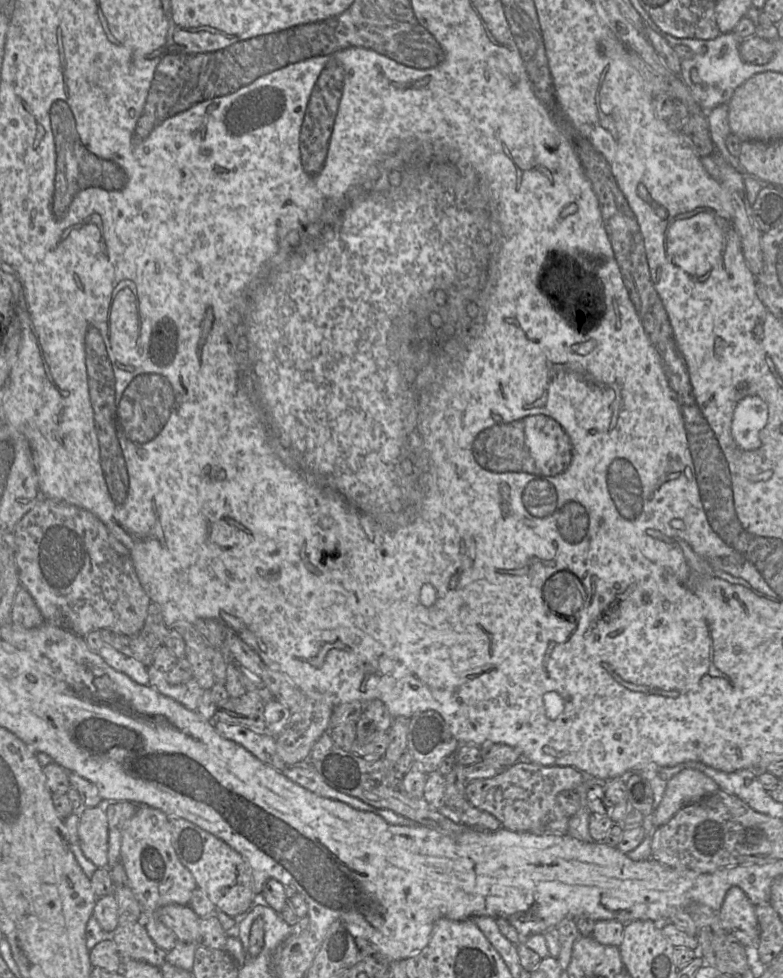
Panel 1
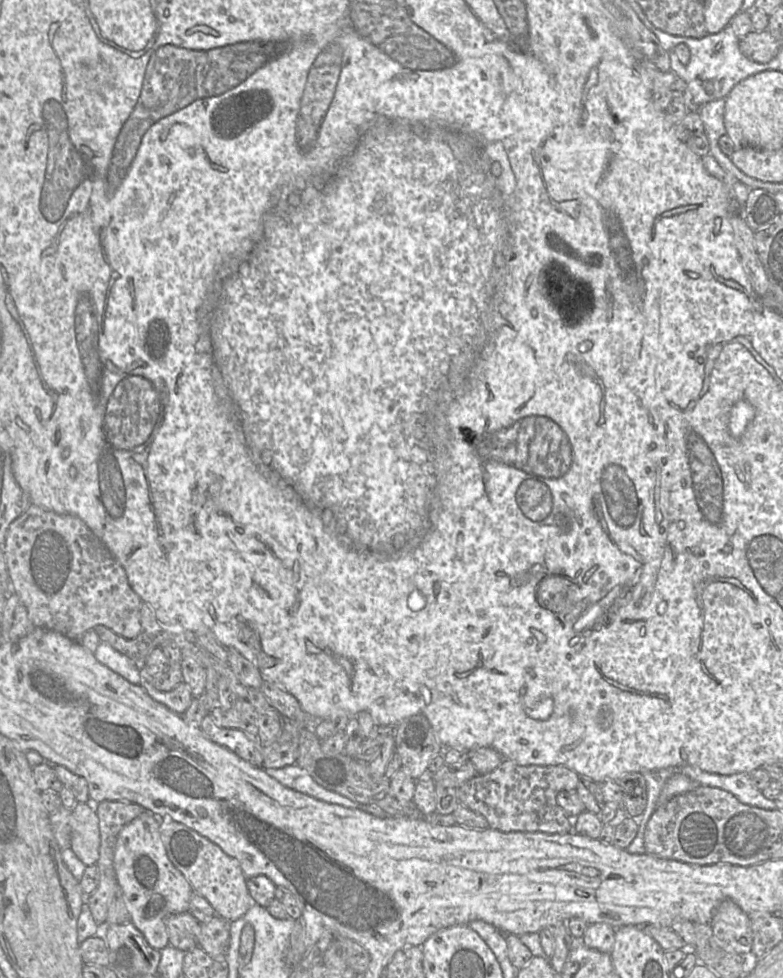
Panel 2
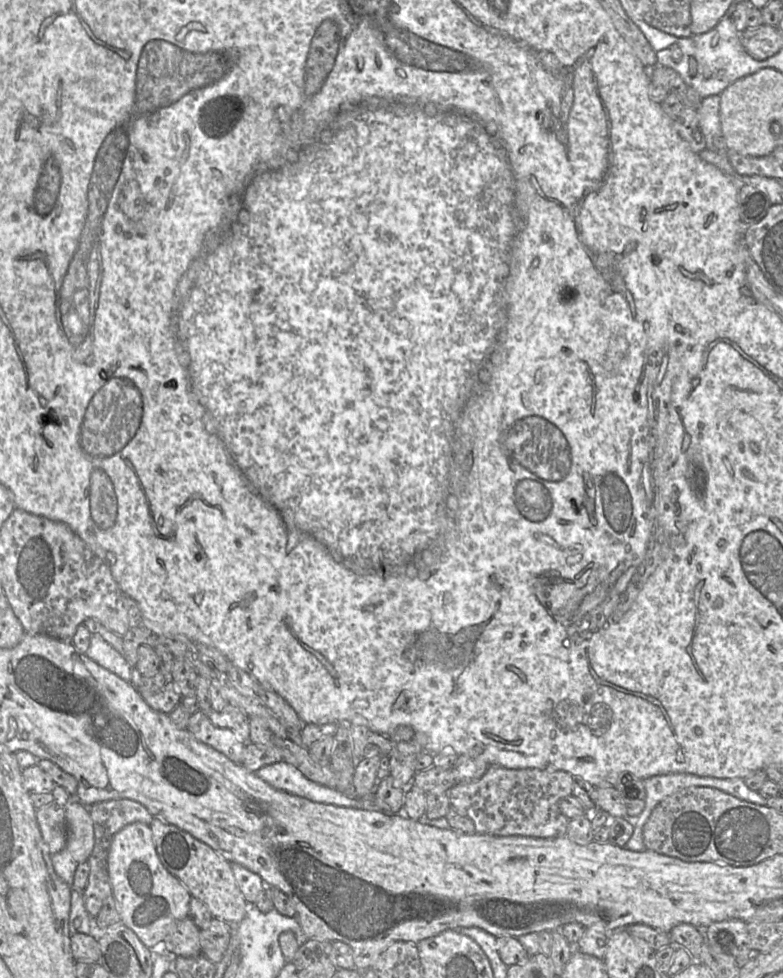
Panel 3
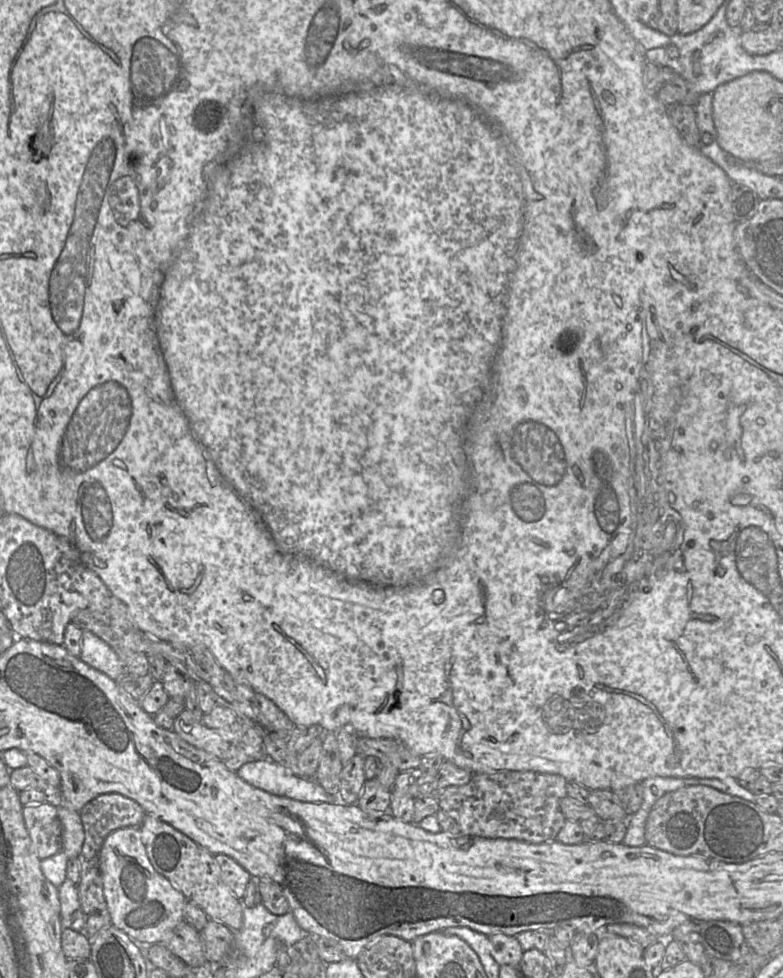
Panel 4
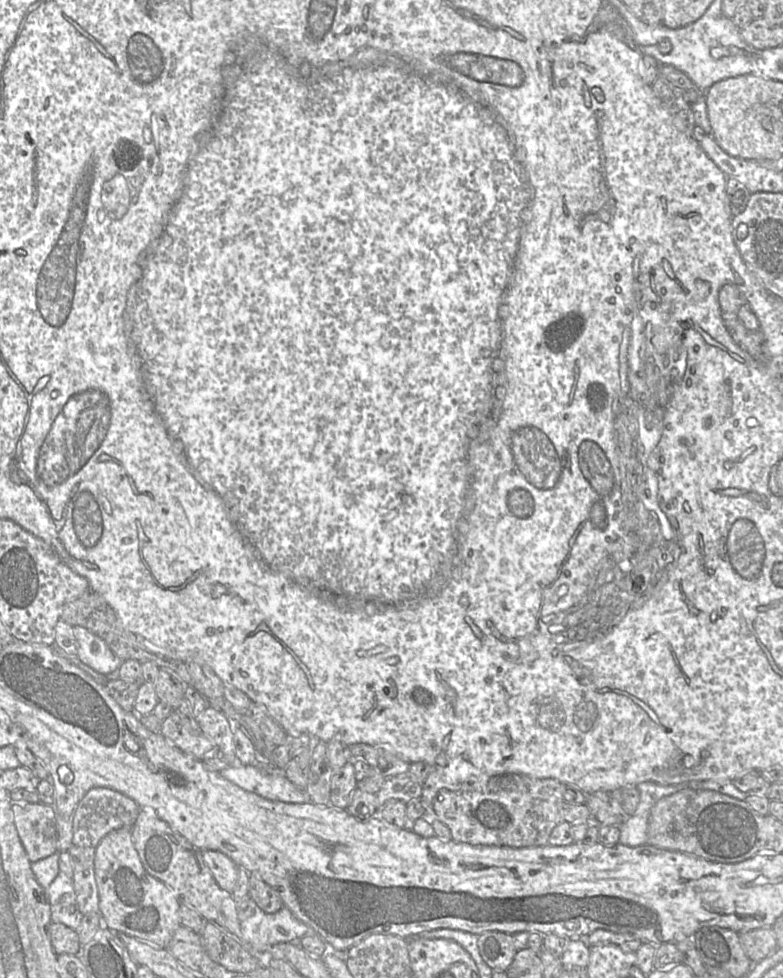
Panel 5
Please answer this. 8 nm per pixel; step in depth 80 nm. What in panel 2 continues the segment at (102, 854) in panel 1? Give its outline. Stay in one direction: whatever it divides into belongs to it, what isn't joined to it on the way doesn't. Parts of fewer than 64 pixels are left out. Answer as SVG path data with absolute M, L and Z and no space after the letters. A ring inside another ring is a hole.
M77 803L70 817L71 846L86 866L96 865L100 851L99 819L92 804Z

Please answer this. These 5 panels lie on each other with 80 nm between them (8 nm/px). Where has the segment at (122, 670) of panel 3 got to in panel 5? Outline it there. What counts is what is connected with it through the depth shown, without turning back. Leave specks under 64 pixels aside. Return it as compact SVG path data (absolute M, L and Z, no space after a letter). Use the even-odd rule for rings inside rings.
M73 626L79 660L104 676L114 676L123 662L106 642L82 626Z

